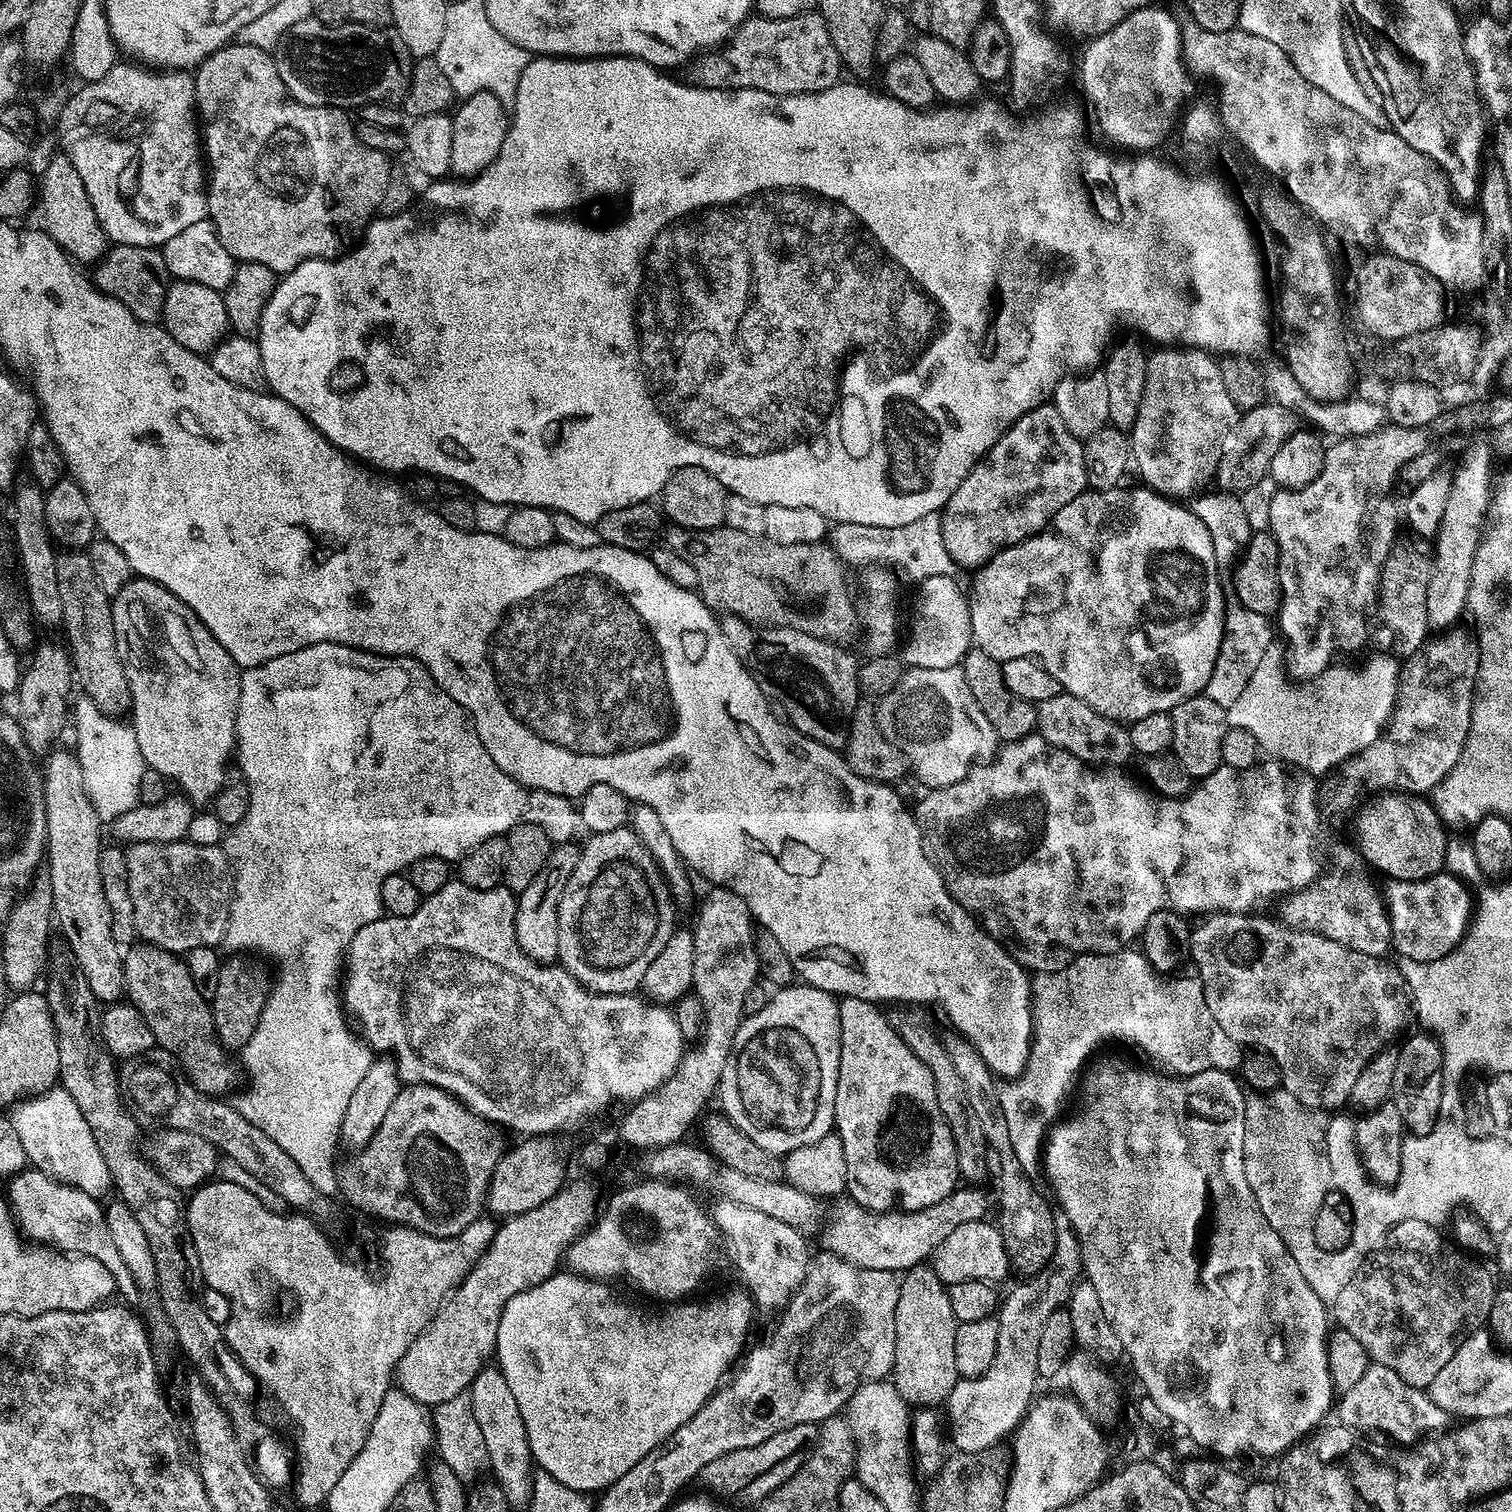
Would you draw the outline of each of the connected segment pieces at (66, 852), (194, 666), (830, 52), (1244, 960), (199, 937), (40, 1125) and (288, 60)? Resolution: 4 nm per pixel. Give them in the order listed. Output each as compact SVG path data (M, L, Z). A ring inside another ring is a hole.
M71 751L47 753L48 761L44 764L44 809L46 810L46 826L48 827L48 843L46 857L48 856L48 873L46 879L52 890L52 911L55 923L60 924L64 936L68 939L68 948L84 975L84 984L92 991L93 1001L101 1000L104 1006L115 1004L125 995L124 990L124 962L121 949L116 949L117 937L112 930L112 911L106 906L106 894L102 890L102 878L98 870L98 858L102 841L100 829L102 823L97 816L91 800L87 796L86 786L83 784L83 774L77 757Z
M143 578L125 579L120 585L116 596L111 597L113 634L116 637L116 655L120 658L120 663L124 666L124 676L128 679L128 695L130 697L130 709L132 708L132 722L130 729L137 738L138 749L140 749L145 765L153 768L158 774L164 776L165 780L173 784L180 784L179 791L192 801L193 805L200 806L207 802L215 801L216 795L224 788L226 777L224 778L224 767L234 756L236 747L236 709L240 703L240 677L238 665L232 661L230 654L206 630L206 626L200 621L178 597L170 594L158 582Z
M819 11L798 14L798 18L749 18L720 47L724 46L709 56L701 55L695 61L697 64L693 66L690 77L693 85L701 88L749 88L775 96L797 96L803 92L821 92L842 80L841 58L828 24Z
M1213 911L1211 914L1205 915L1201 919L1204 921L1197 928L1195 925L1190 932L1190 960L1191 963L1196 963L1196 968L1200 971L1198 979L1200 985L1204 987L1206 1006L1210 1006L1210 1014L1214 1014L1218 1026L1222 1026L1222 1030L1226 1030L1226 1034L1231 1036L1237 1035L1236 1028L1252 1028L1252 1040L1256 1043L1253 1045L1268 1052L1270 1058L1274 1058L1274 1062L1278 1062L1283 1091L1298 1098L1301 1106L1309 1110L1317 1110L1316 1108L1343 1109L1340 1107L1352 1100L1354 1082L1358 1082L1358 1074L1362 1074L1362 1070L1372 1061L1373 1056L1389 1042L1392 1042L1392 1039L1403 1030L1404 1023L1408 1020L1408 1012L1410 1016L1410 993L1406 987L1403 971L1397 965L1395 968L1388 958L1371 956L1359 953L1353 948L1345 948L1343 944L1334 942L1317 932L1297 931L1294 928L1281 926L1279 923L1276 925L1274 921L1266 920L1262 916L1248 917L1243 916L1240 912L1232 911ZM1231 924L1236 932L1228 932L1228 927Z
M188 838L170 842L136 840L126 848L135 931L140 931L147 943L177 954L219 945L228 925L230 861L225 849L190 841Z
M54 1086L35 1097L19 1101L12 1111L10 1121L23 1144L25 1157L37 1171L46 1173L60 1183L80 1188L94 1198L100 1197L107 1188L109 1191L112 1184L109 1167L103 1161L102 1152L77 1103L65 1089Z
M309 18L294 22L271 49L278 78L300 104L359 110L363 104L400 102L408 90L410 57L402 38L388 26L320 24Z

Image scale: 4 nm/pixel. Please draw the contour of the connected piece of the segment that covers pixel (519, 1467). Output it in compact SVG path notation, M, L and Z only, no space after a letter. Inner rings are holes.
M484 1366L477 1372L470 1385L470 1397L474 1419L482 1430L485 1443L487 1467L492 1467L491 1479L504 1495L505 1505L523 1509L532 1498L532 1474L534 1461L530 1442L526 1438L526 1426L522 1426L522 1416L506 1380L502 1378L499 1367Z

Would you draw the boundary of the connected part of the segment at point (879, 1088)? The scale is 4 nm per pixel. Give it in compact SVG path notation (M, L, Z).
M846 996L839 1001L839 1005L840 1077L836 1083L836 1087L838 1089L838 1113L840 1112L840 1117L838 1115L835 1117L834 1124L838 1129L840 1141L844 1146L844 1157L846 1158L849 1178L846 1185L847 1191L850 1193L851 1199L855 1200L863 1208L869 1208L872 1212L886 1212L896 1209L903 1210L904 1212L922 1212L933 1208L936 1204L947 1199L950 1193L956 1191L958 1181L961 1179L954 1129L943 1115L937 1114L937 1116L932 1116L935 1112L938 1112L934 1078L927 1066L910 1050L910 1046L906 1042L902 1042L902 1038L896 1033L894 1026L888 1021L887 1015L883 1011L880 1013L876 1009L879 1007L873 1001Z

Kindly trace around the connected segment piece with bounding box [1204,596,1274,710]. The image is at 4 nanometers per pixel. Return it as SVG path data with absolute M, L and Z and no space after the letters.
M1235 596L1229 597L1226 602L1225 629L1222 646L1219 648L1218 662L1215 663L1214 672L1211 674L1210 682L1207 683L1204 695L1225 710L1232 707L1244 692L1266 648L1274 642L1272 628L1274 632L1274 626L1269 617L1255 614L1254 611L1242 606Z

